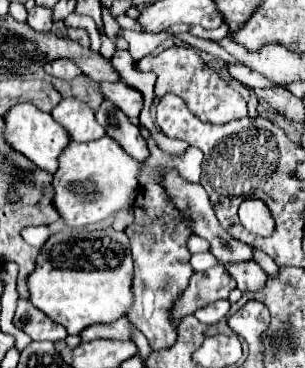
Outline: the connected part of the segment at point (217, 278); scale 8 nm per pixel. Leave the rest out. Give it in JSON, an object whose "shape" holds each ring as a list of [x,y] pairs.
{"shape":[[[215,266],[205,272],[195,272],[183,296],[175,302],[173,308],[175,324],[179,324],[185,314],[193,314],[197,308],[205,304],[211,304],[219,298],[227,298],[229,290],[233,288],[235,288],[235,280],[227,274],[223,266]]]}

